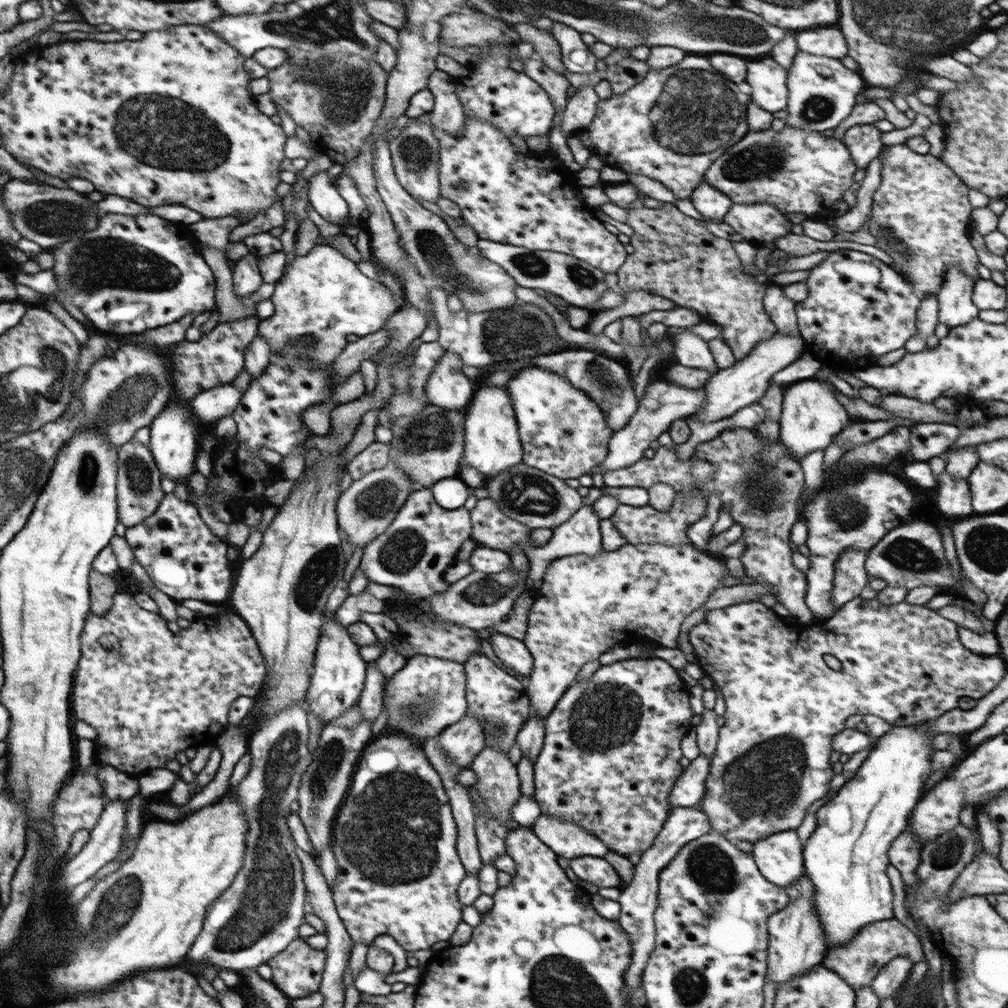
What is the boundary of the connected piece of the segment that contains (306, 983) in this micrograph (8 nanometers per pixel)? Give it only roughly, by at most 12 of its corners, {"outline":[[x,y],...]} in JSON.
{"outline":[[293,940],[267,962],[289,1000],[319,992],[324,950]]}

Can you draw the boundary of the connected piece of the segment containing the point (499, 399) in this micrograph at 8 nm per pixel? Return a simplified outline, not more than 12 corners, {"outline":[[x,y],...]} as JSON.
{"outline":[[478,384],[460,467],[488,478],[523,462],[505,387]]}

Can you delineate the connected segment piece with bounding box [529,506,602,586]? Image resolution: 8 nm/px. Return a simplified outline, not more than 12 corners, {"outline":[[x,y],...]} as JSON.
{"outline":[[582,506],[553,537],[530,550],[530,584],[550,561],[601,553],[600,517]]}

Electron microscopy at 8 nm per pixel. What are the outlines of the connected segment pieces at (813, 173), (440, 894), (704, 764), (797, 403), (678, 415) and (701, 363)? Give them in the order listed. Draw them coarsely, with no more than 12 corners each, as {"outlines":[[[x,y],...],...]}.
{"outlines":[[[749,131],[703,180],[822,219],[857,170],[842,140]],[[370,740],[333,824],[353,942],[408,952],[463,921],[441,777]],[[698,755],[672,787],[674,807],[696,807],[706,792],[711,759]],[[832,384],[785,388],[780,443],[797,462],[850,422]],[[650,383],[637,412],[588,473],[632,466],[674,421],[700,412],[704,388]],[[670,333],[678,365],[716,370],[709,344],[698,335]]]}

